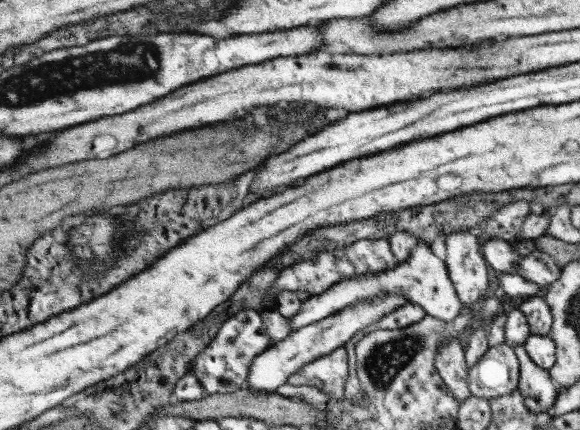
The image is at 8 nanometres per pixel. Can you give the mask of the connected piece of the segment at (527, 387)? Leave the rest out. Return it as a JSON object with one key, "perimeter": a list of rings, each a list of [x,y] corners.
{"perimeter":[[[523,345],[513,347],[518,359],[518,384],[516,389],[523,397],[523,403],[529,412],[535,414],[551,410],[556,398],[557,388],[550,379],[547,370],[537,367],[525,353]]]}

